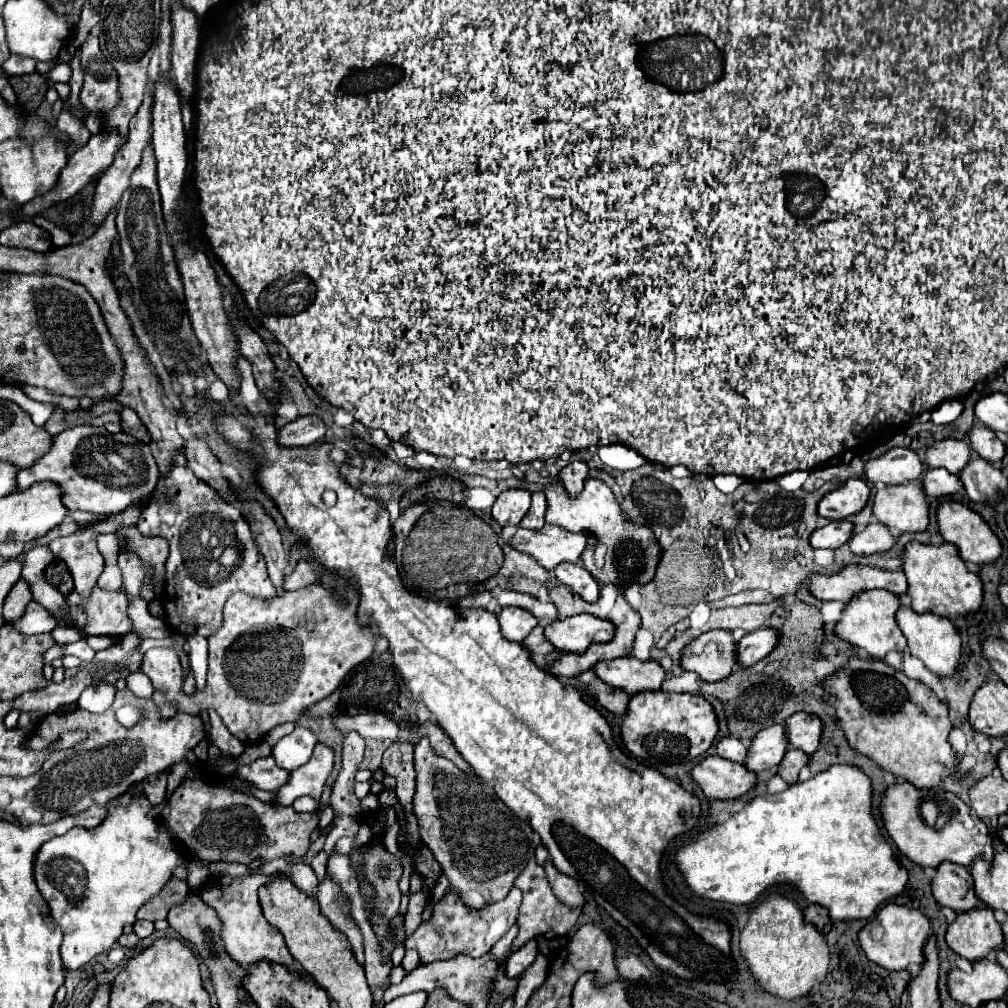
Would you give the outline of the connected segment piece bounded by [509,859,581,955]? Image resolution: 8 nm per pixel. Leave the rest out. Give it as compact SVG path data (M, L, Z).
M531 859L529 863L527 863L527 867L523 869L523 873L515 879L515 887L519 887L521 891L523 891L523 903L521 903L521 909L519 909L519 917L517 917L517 923L519 923L519 935L515 937L515 941L513 941L513 945L511 945L511 951L509 951L509 955L513 953L513 951L517 951L517 949L521 949L529 939L533 939L533 937L537 937L537 935L543 935L543 933L547 933L547 931L555 931L557 935L567 935L573 927L575 927L575 923L577 923L577 917L581 915L581 907L569 907L569 905L565 905L565 903L561 903L555 895L553 895L553 891L551 891L551 885L549 885L549 881L547 881L547 875L545 875L545 871L543 871L543 867L541 865L537 865L537 861L535 859Z

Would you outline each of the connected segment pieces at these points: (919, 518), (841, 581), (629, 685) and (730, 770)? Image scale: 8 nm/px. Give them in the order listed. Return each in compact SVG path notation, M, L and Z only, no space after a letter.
M917 481L903 485L877 485L877 493L873 497L873 515L879 523L883 523L885 527L893 527L899 533L925 531L929 525L929 505Z
M847 565L837 573L809 575L807 589L821 601L843 601L851 599L855 591L887 589L891 593L905 593L907 581L903 571L885 571L867 565Z
M619 657L593 665L597 679L627 695L639 691L659 691L665 681L665 669L657 661L639 661L635 657Z
M709 755L697 763L691 769L691 779L707 799L737 799L755 785L755 775L719 755Z

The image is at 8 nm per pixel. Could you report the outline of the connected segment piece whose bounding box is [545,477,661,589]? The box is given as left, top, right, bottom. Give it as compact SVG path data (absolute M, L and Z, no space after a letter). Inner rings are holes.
M587 479L585 489L571 499L563 485L557 481L551 491L545 493L549 507L547 507L547 523L563 527L573 533L585 533L587 537L595 539L595 545L587 545L581 553L581 565L593 575L593 579L603 585L615 585L619 589L633 585L633 583L649 583L655 575L661 547L651 531L641 523L627 519L613 495L613 491L599 479Z

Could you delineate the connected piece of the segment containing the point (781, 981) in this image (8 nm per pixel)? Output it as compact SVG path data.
M777 893L769 895L749 915L741 931L739 951L759 987L787 1001L809 995L811 989L827 977L829 969L829 947L823 935L811 923L803 921L803 913L795 901L783 899Z

